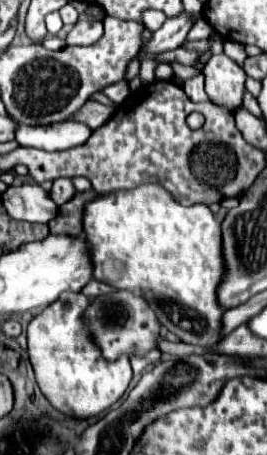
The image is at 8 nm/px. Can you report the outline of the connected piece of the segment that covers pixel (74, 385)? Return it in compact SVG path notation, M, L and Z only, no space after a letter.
M92 278L81 290L82 293L63 293L57 303L51 303L29 323L29 359L35 367L39 389L43 395L47 395L47 401L55 409L79 419L87 419L109 409L123 397L133 377L127 357L121 357L113 363L101 357L99 347L87 335L87 325L83 323L89 297L107 295L111 291L114 291L113 287Z

